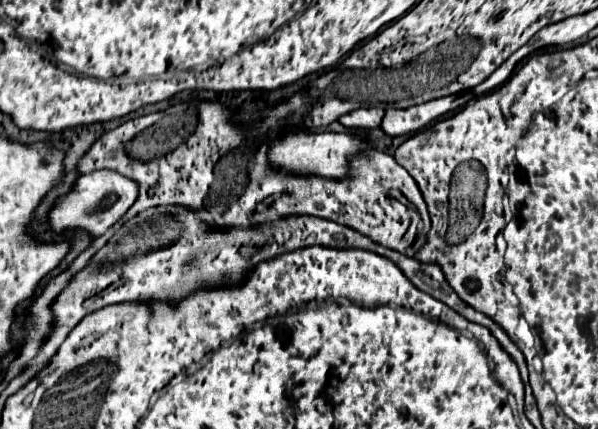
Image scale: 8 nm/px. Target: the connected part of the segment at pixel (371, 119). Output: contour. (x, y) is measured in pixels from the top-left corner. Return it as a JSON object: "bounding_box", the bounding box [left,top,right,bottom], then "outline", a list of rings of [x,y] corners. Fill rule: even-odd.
{"bounding_box":[340,106,384,128],"outline":[[[374,106],[374,108],[358,108],[354,112],[348,112],[346,116],[340,118],[340,124],[346,128],[378,128],[384,116],[384,108],[382,106]]]}

